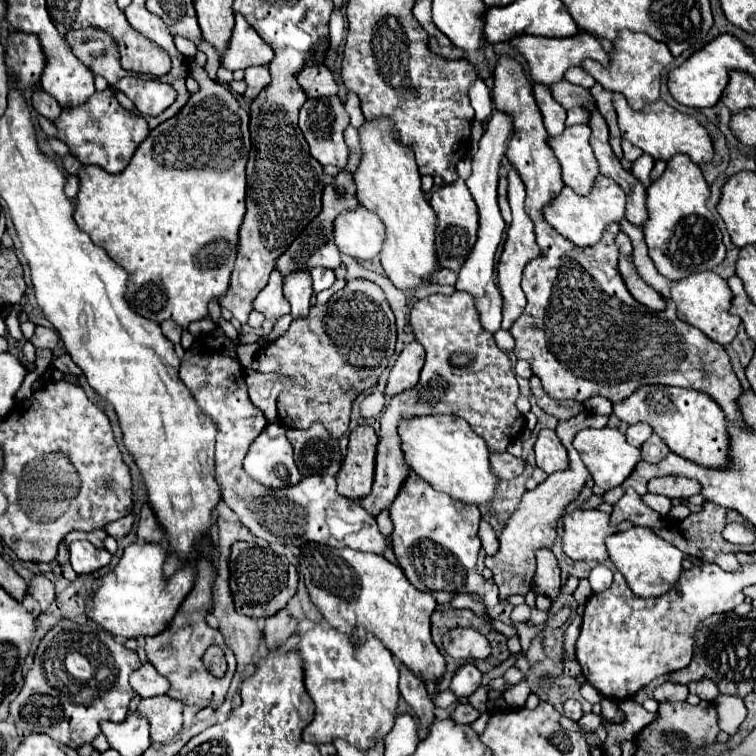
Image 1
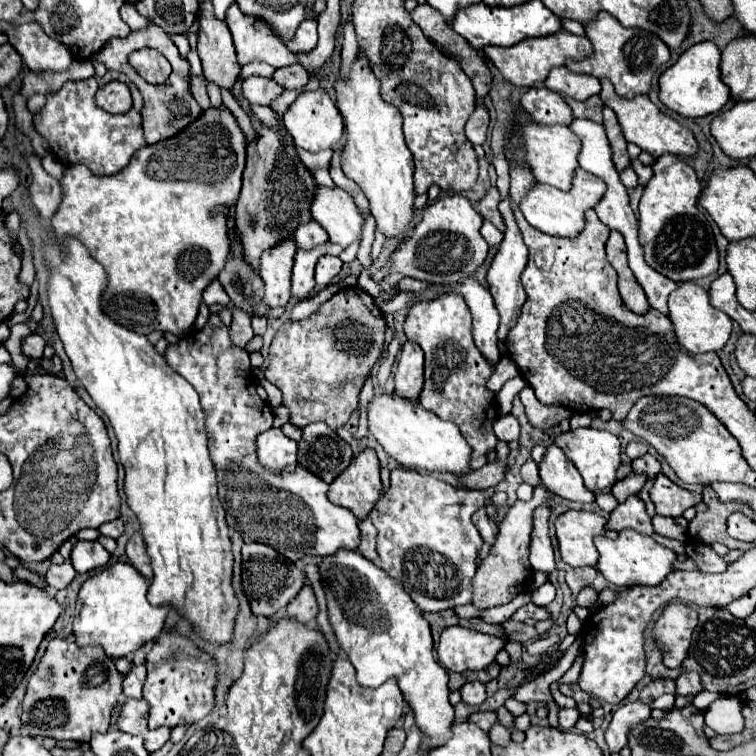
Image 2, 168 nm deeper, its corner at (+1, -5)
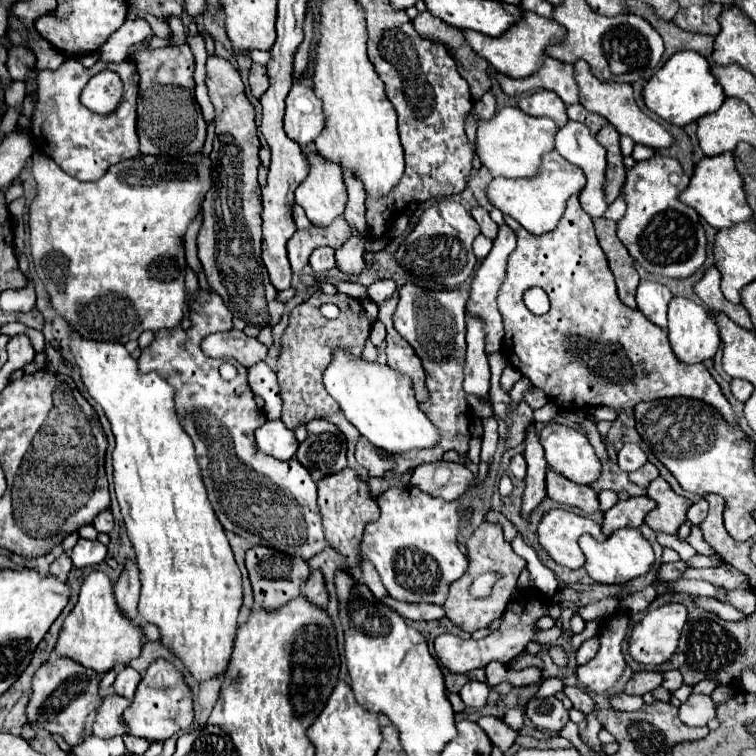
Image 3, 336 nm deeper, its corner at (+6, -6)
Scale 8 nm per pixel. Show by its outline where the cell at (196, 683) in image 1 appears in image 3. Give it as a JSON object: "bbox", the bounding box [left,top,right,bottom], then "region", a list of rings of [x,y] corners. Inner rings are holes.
{"bbox":[124,660,194,742],"region":[[[156,660],[150,664],[148,672],[138,684],[132,704],[124,710],[126,730],[138,738],[146,738],[148,742],[164,742],[172,734],[186,730],[194,720],[190,688],[184,682],[184,676],[166,660]]]}

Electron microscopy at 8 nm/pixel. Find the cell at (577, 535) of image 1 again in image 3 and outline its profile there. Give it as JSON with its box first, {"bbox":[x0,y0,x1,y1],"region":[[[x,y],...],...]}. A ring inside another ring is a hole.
{"bbox":[538,508,606,568],"region":[[[562,508],[548,510],[538,524],[540,546],[552,556],[556,564],[568,568],[584,566],[584,554],[578,546],[578,538],[582,534],[590,534],[600,542],[606,540],[606,536],[600,530],[600,524]]]}

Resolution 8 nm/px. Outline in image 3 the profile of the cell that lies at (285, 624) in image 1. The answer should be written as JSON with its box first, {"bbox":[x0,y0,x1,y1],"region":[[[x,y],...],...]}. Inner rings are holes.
{"bbox":[302,570,328,608],"region":[[[314,570],[310,574],[310,578],[306,580],[306,584],[302,588],[302,596],[308,598],[312,604],[316,604],[320,608],[326,608],[326,604],[328,604],[328,592],[326,592],[326,582],[324,582],[322,572]]]}

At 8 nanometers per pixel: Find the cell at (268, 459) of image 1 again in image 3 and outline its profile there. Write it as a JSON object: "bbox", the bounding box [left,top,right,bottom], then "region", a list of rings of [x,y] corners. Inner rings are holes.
{"bbox":[256,420,298,460],"region":[[[266,420],[266,424],[256,430],[256,444],[264,454],[278,460],[290,460],[298,450],[294,432],[288,430],[282,420]]]}

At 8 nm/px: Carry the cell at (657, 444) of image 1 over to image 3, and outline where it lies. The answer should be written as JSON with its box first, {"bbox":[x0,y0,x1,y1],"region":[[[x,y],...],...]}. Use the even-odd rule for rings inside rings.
{"bbox":[630,462,658,488],"region":[[[646,462],[642,468],[638,468],[630,474],[630,480],[634,484],[638,484],[640,488],[646,488],[654,478],[658,478],[658,468],[652,462]]]}

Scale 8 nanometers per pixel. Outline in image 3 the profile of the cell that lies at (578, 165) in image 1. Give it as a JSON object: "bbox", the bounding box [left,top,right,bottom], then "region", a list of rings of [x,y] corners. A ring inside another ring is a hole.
{"bbox":[476,106,556,178],"region":[[[504,106],[490,120],[482,120],[482,126],[478,126],[476,154],[492,176],[530,178],[538,172],[542,154],[554,148],[554,136],[556,124],[550,118],[534,118],[524,114],[520,108]]]}

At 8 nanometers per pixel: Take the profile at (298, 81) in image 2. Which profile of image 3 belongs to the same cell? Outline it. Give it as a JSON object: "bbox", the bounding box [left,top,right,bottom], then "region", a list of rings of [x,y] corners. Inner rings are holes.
{"bbox":[248,64,270,98],"region":[[[252,64],[248,84],[250,84],[250,92],[252,92],[252,96],[254,96],[254,98],[260,98],[260,96],[268,90],[268,86],[270,86],[266,66],[262,66],[262,64]]]}

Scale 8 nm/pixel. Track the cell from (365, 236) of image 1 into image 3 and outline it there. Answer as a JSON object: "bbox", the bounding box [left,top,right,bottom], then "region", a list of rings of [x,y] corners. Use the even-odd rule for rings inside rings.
{"bbox":[296,152,346,226],"region":[[[318,152],[306,156],[310,160],[310,174],[296,188],[296,202],[306,210],[312,224],[328,226],[344,214],[346,186],[342,166],[324,160]]]}

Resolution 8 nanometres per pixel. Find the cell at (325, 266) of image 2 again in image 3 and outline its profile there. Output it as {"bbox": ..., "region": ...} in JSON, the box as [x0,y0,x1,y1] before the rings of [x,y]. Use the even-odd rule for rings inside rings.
{"bbox":[310,246,336,272],"region":[[[320,246],[318,250],[314,250],[314,254],[310,256],[310,266],[314,268],[314,272],[326,272],[330,268],[336,266],[334,260],[334,250],[328,246]]]}

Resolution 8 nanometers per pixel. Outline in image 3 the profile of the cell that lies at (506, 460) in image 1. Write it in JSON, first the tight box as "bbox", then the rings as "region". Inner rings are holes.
{"bbox":[410,462,474,500],"region":[[[434,462],[434,464],[420,464],[414,468],[410,484],[418,490],[442,498],[442,500],[456,500],[474,480],[474,474],[456,462]]]}

